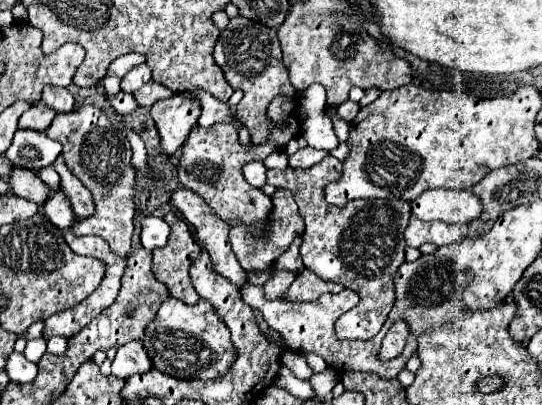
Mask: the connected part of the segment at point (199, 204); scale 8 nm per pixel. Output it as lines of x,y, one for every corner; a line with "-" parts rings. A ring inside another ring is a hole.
178,189
174,195
172,195
172,203
176,205
176,209
184,215
184,219
194,227
196,231
196,237
202,241
202,245
206,247
206,251
210,253
210,259
212,259
212,269
226,277
230,283
234,283
236,287
242,287
246,285
248,277
246,277
246,271
242,271
242,267
236,263
236,257
232,255
232,249
230,249
230,241
228,241
228,231
230,231
230,225
224,223
202,199
200,195
196,195
194,191
190,189

